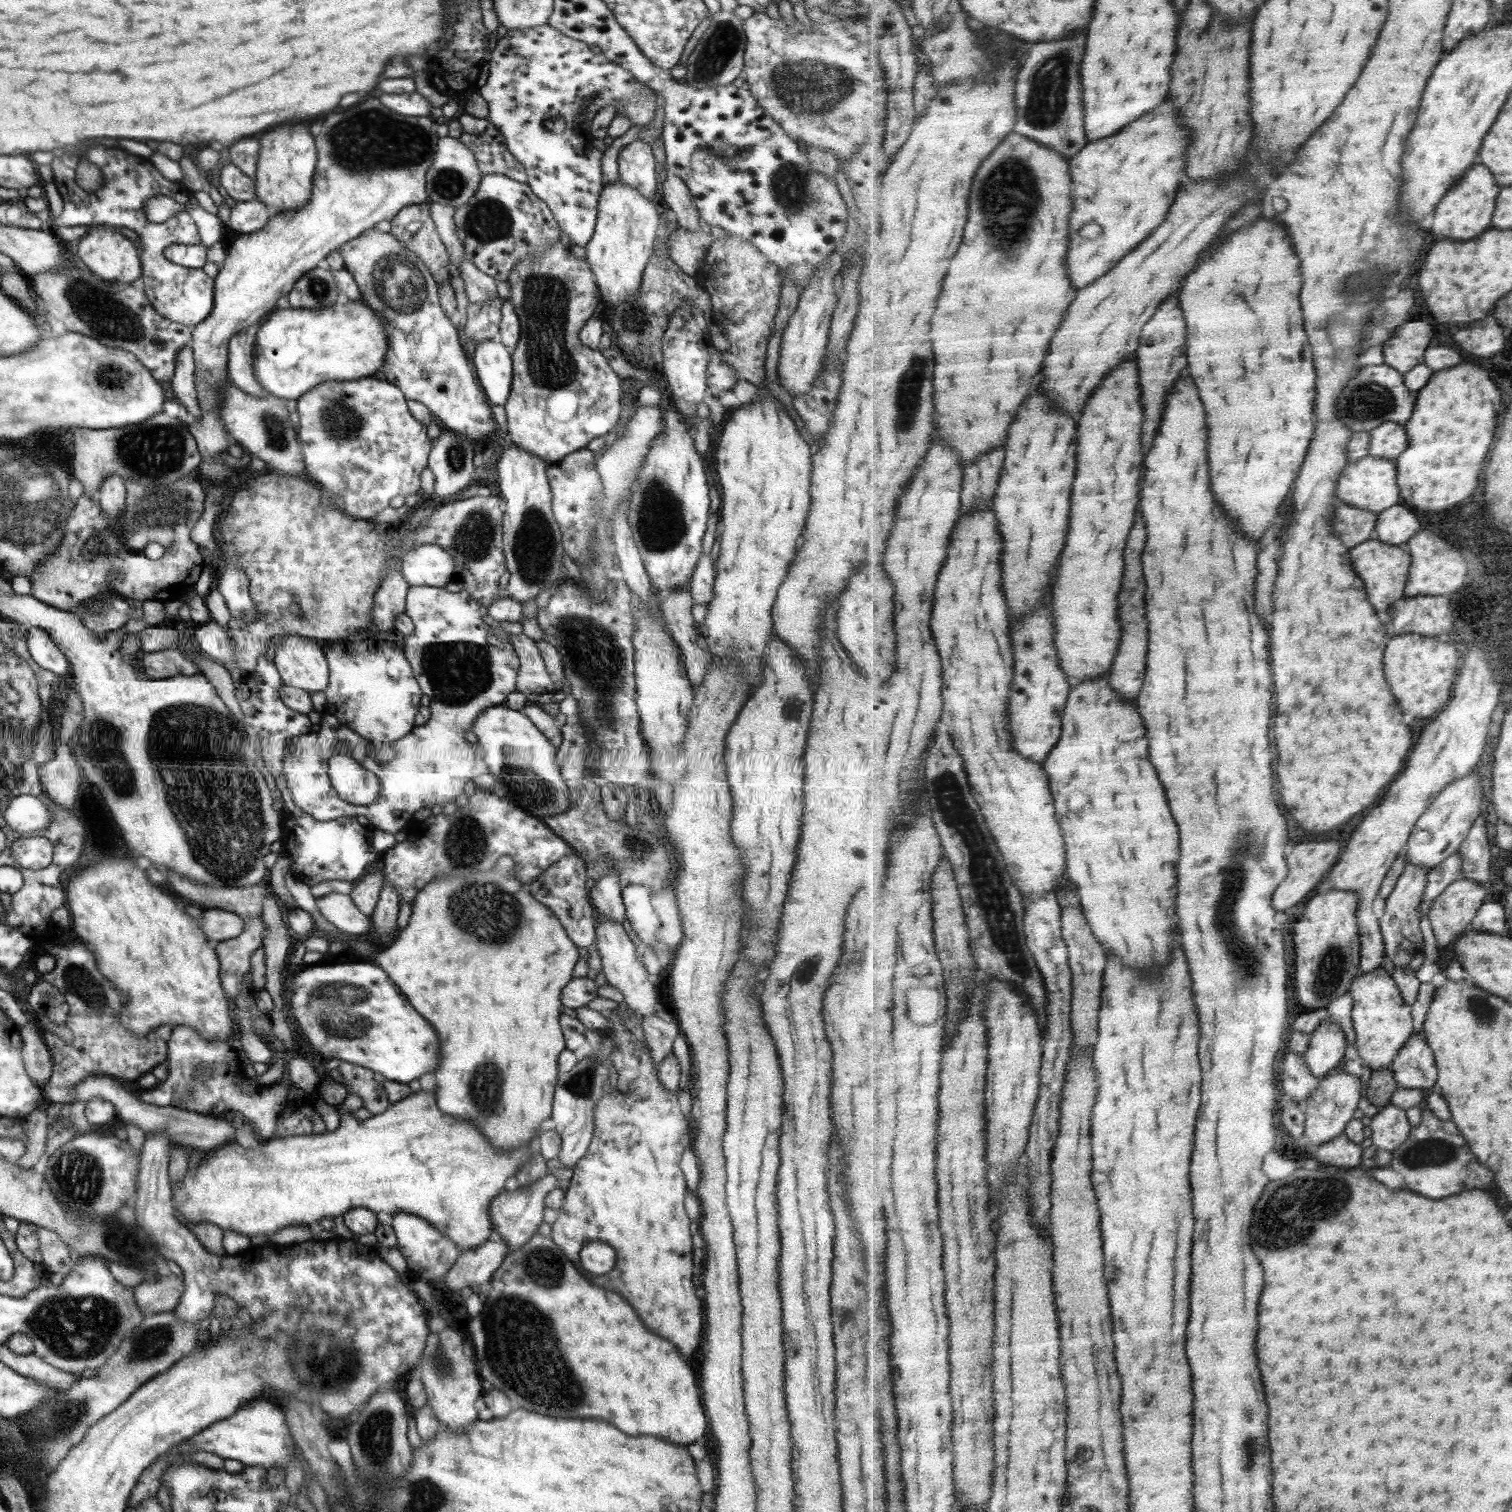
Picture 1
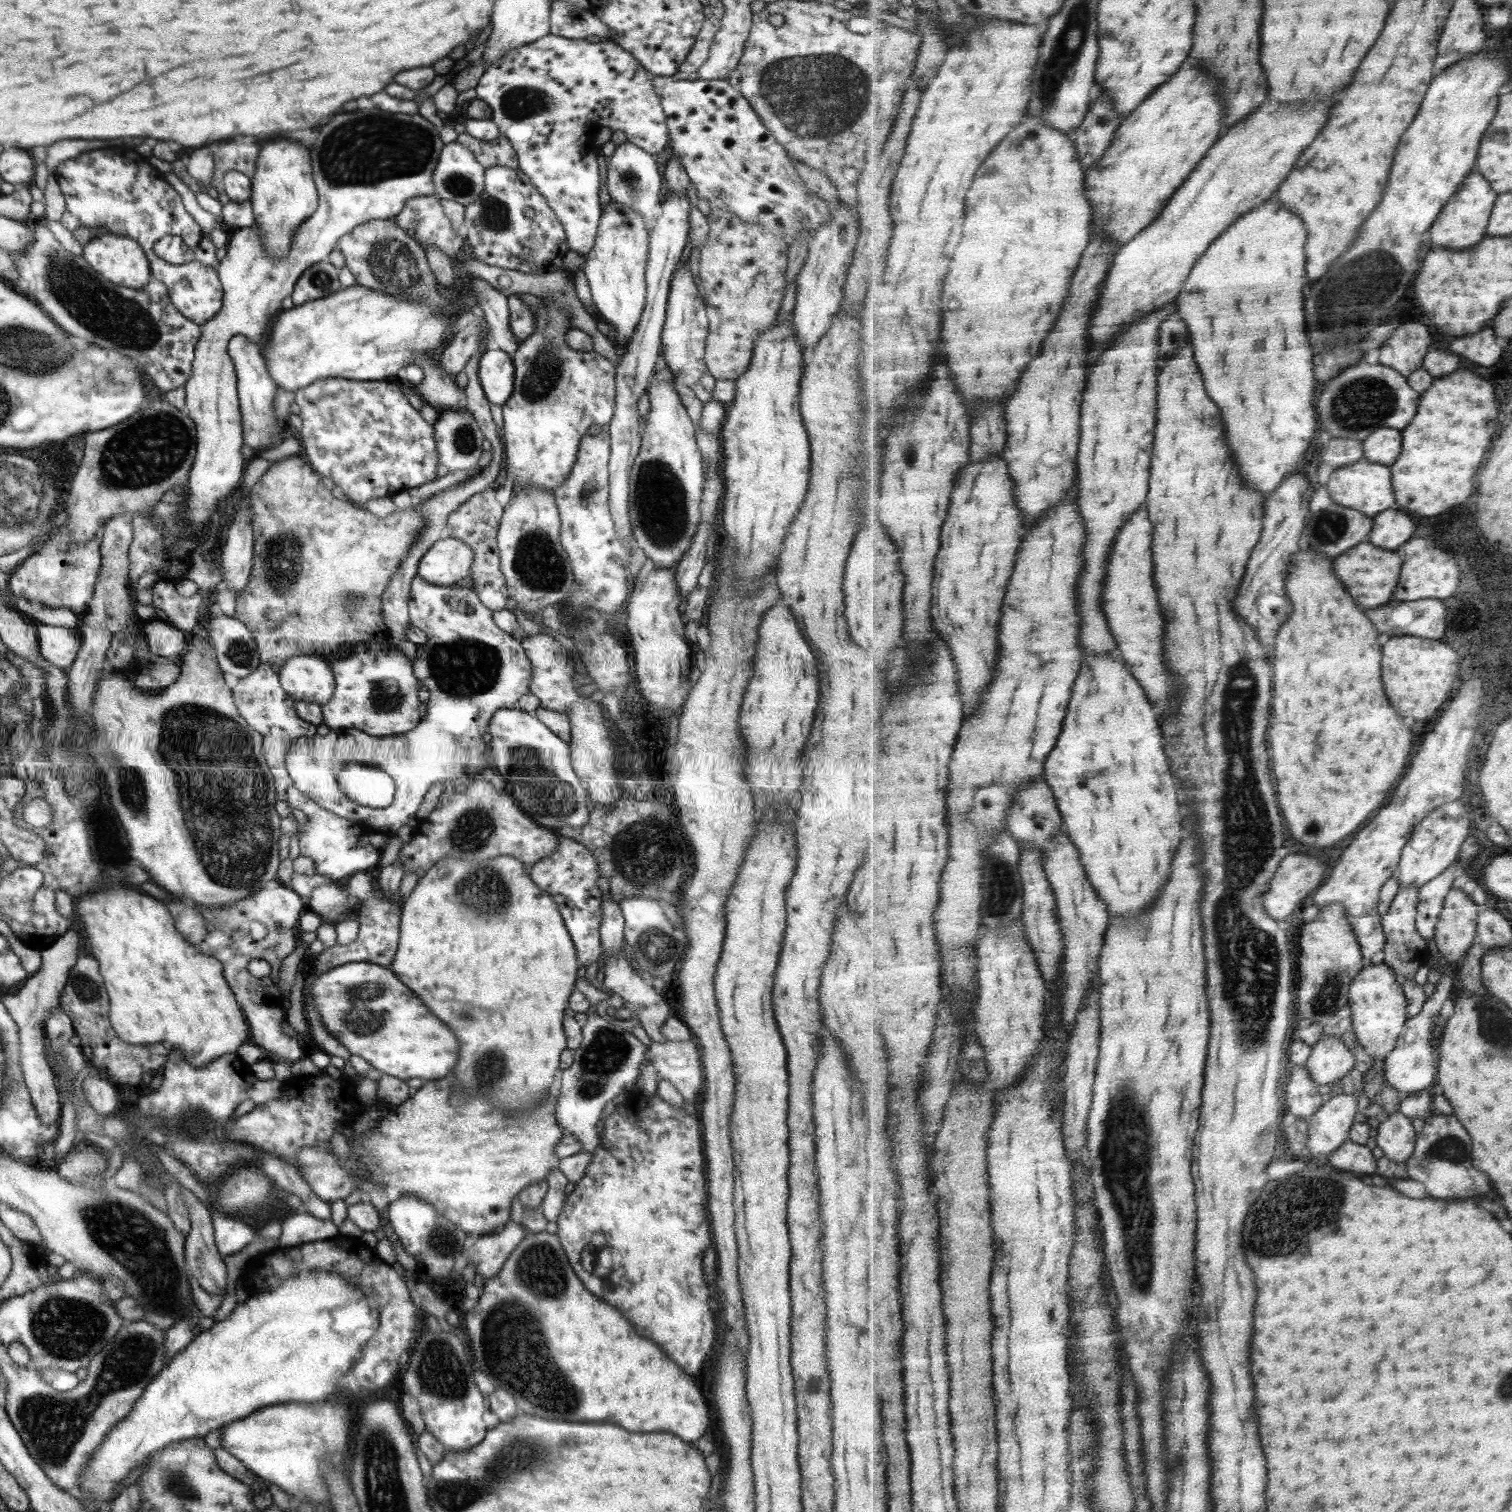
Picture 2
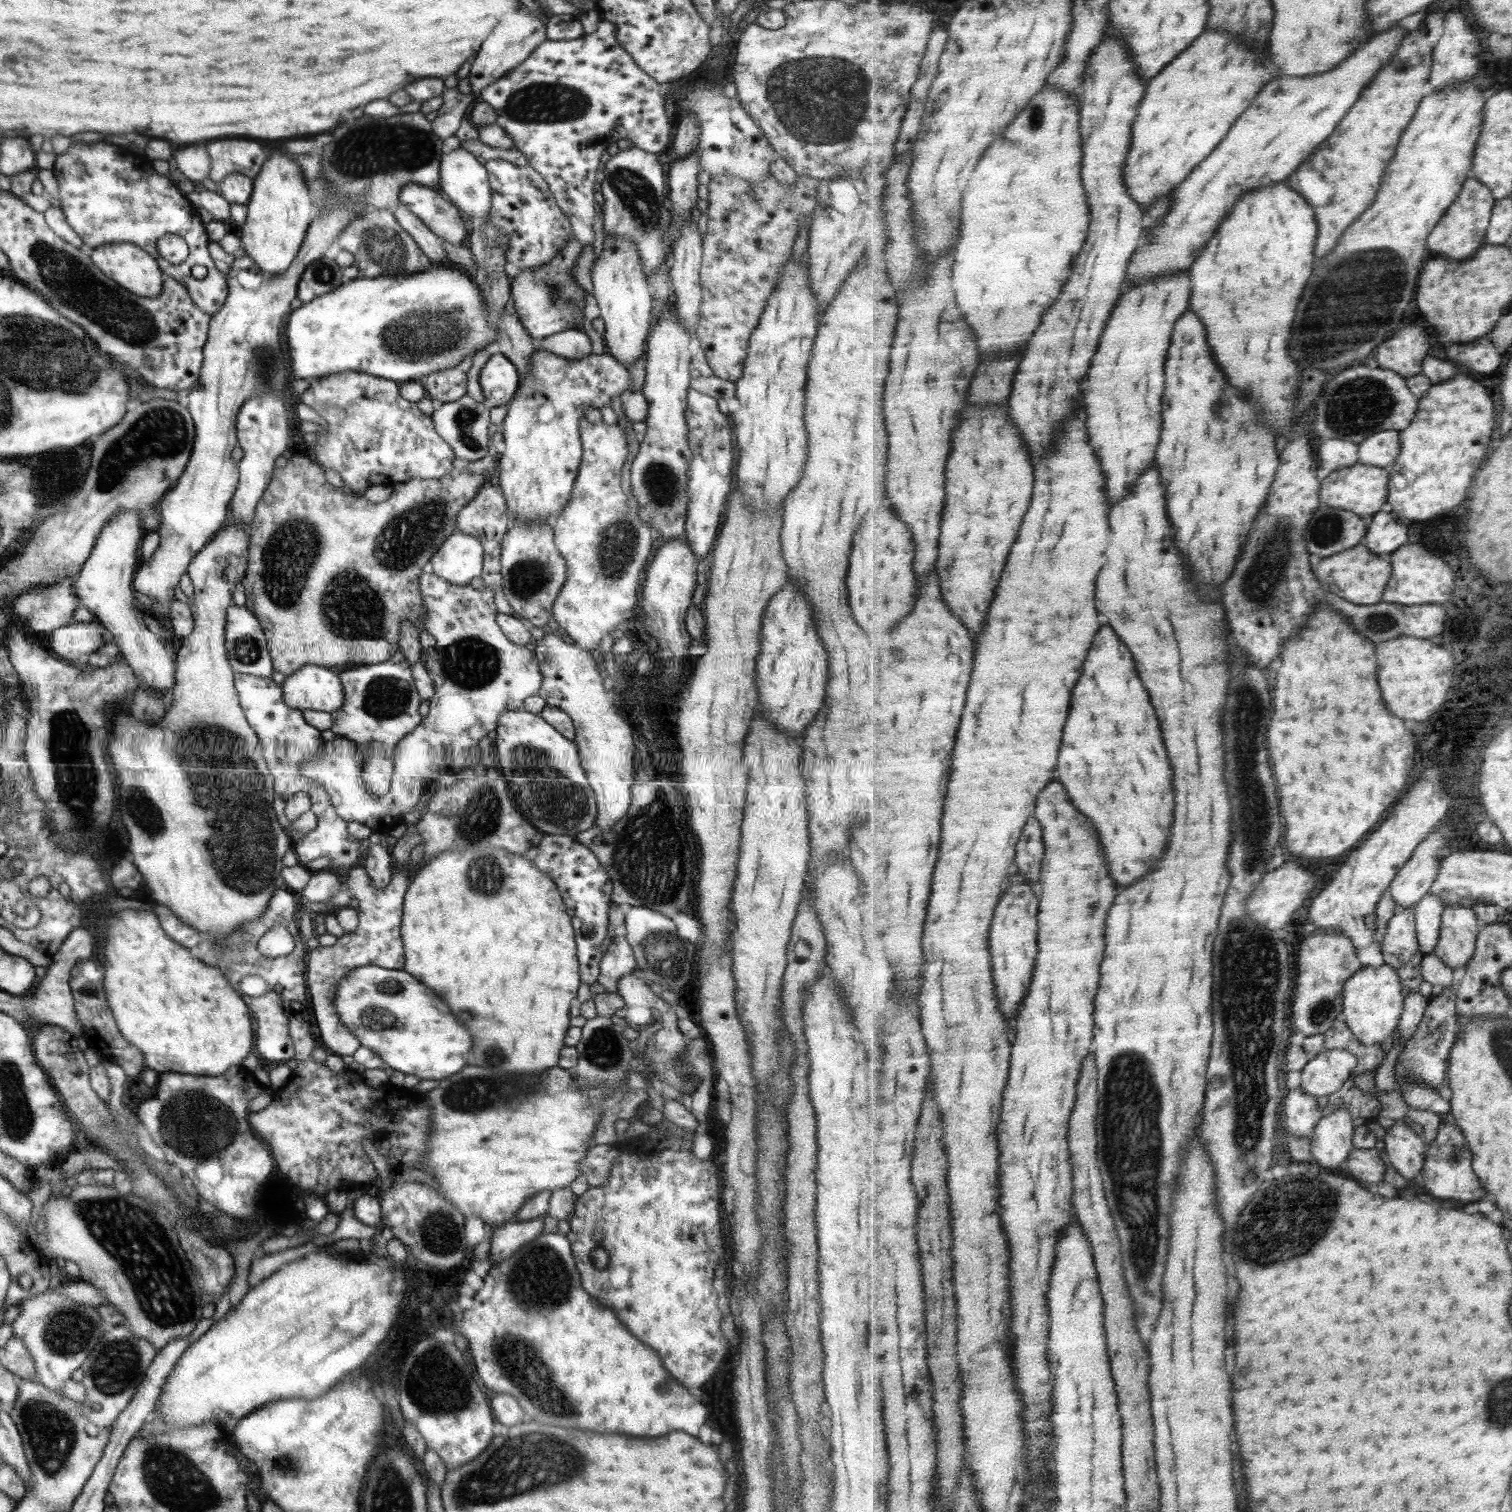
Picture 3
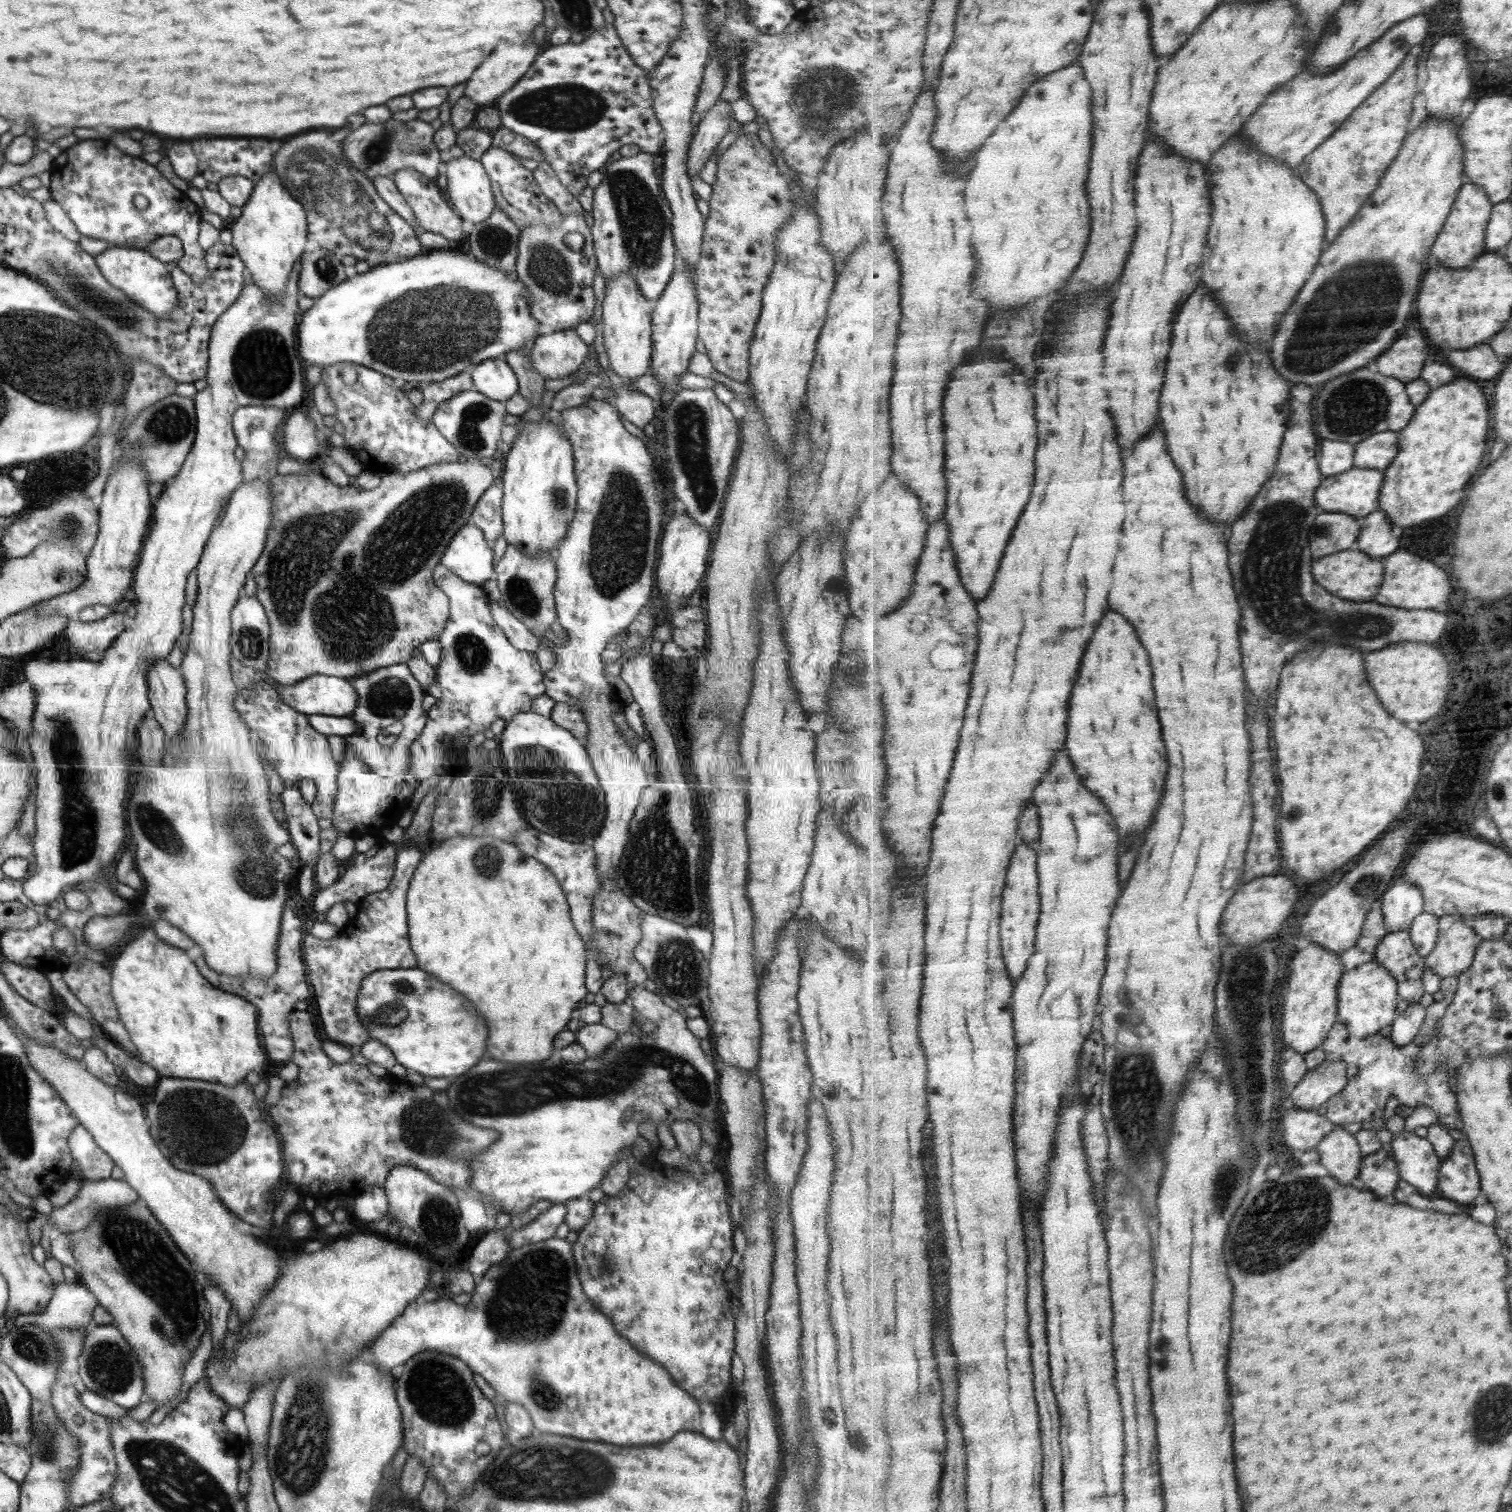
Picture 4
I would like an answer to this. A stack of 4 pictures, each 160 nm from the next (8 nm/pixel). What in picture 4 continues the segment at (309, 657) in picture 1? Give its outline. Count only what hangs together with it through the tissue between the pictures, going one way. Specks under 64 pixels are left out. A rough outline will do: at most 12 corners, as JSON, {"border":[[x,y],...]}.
{"border":[[315,674],[278,684],[284,704],[305,715],[350,717],[351,680]]}

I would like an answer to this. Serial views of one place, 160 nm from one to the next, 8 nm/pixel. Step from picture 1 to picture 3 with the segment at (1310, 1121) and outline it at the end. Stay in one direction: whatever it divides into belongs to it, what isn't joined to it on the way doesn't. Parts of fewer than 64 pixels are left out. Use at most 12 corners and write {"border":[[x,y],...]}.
{"border":[[1335,1110],[1311,1140],[1317,1164],[1338,1171],[1354,1152],[1356,1119]]}

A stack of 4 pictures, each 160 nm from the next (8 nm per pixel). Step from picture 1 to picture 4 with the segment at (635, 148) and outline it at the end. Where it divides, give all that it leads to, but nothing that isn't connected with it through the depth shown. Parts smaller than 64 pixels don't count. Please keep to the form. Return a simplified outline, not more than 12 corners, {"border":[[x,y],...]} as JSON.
{"border":[[640,151],[593,192],[606,282],[630,273],[650,302],[679,261],[673,212]]}

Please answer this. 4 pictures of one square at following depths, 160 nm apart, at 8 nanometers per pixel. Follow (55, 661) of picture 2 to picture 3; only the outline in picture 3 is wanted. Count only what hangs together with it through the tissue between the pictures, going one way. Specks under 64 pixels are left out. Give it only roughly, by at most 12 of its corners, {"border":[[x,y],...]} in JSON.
{"border":[[98,620],[70,622],[50,633],[49,650],[84,662],[102,646]]}

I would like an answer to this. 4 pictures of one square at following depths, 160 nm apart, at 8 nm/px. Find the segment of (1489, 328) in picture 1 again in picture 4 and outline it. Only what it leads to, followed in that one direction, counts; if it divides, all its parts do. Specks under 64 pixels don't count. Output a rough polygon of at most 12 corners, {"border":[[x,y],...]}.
{"border":[[1490,344],[1454,350],[1454,366],[1494,380],[1504,364]]}

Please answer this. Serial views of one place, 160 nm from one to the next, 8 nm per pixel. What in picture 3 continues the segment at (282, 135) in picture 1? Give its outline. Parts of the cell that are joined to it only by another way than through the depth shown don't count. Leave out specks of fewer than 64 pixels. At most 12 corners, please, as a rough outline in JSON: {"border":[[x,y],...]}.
{"border":[[272,152],[253,179],[241,251],[262,273],[292,264],[319,206]]}

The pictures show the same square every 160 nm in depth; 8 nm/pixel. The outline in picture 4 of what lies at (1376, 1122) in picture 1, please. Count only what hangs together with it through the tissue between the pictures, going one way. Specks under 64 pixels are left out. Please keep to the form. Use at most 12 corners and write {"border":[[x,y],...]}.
{"border":[[1406,1130],[1392,1145],[1402,1178],[1434,1194],[1443,1163],[1428,1137]]}

